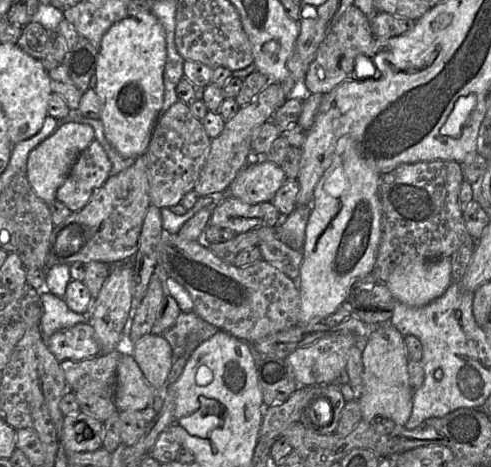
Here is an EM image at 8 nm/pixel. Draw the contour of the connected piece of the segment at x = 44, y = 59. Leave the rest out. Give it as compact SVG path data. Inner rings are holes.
M30 22L23 26L16 45L23 52L39 61L47 72L59 66L54 55L51 34L39 23Z

